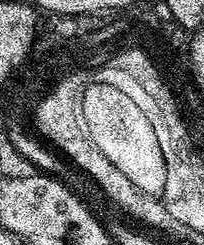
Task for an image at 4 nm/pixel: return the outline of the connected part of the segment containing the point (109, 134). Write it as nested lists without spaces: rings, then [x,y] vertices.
[[[94,88],[88,97],[89,133],[98,139],[100,151],[132,182],[152,196],[161,197],[166,185],[166,159],[156,142],[152,122],[141,116],[127,96],[115,94],[114,88]]]

